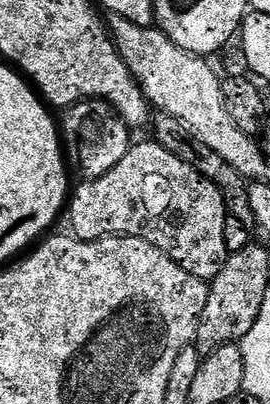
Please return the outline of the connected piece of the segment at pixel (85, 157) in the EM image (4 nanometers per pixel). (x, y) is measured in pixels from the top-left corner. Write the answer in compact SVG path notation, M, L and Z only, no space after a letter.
M84 99L82 103L66 108L62 115L61 143L66 158L74 170L76 167L83 174L84 180L100 179L109 173L109 169L113 169L113 165L117 165L117 161L121 161L121 157L125 157L125 153L133 146L132 132L127 124L114 107L102 99Z

